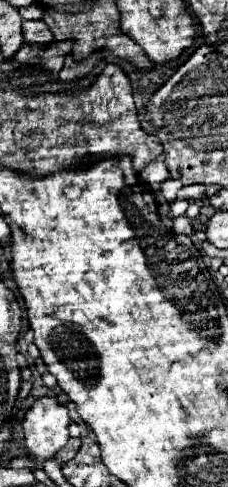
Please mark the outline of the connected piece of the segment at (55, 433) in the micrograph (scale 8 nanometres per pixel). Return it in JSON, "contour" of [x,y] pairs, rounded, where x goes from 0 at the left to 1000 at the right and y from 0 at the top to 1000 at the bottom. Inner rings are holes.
{"contour":[[[180,815],[127,836],[101,889],[110,918],[162,955],[189,955],[303,906],[303,873],[303,844],[241,815]]]}

